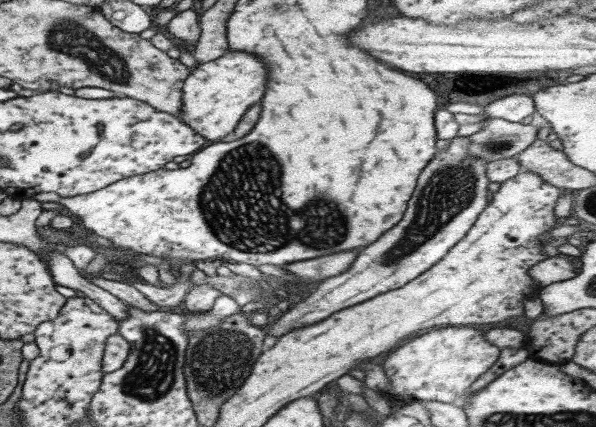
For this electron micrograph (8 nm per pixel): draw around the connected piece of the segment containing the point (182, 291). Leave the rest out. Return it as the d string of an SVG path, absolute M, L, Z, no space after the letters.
M189 280L175 283L169 288L156 287L155 285L143 282L130 282L130 285L134 286L155 306L159 308L175 307L178 308L178 310L182 309L183 298L185 298L185 294L189 292L189 288L193 286Z

